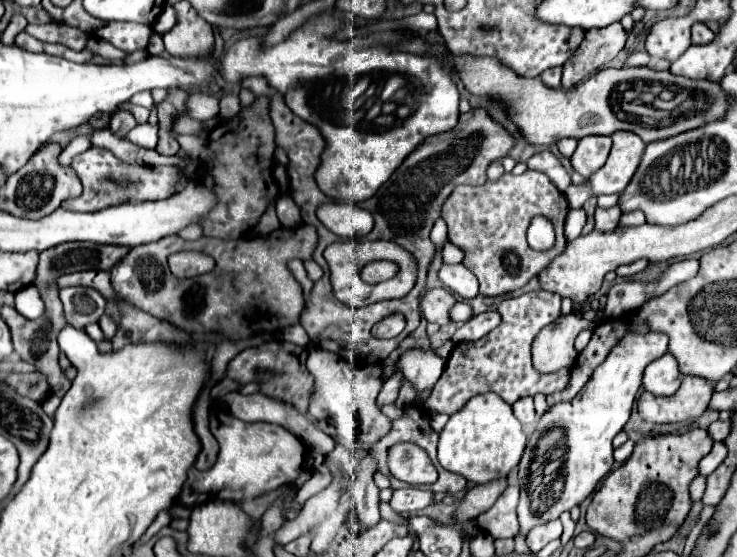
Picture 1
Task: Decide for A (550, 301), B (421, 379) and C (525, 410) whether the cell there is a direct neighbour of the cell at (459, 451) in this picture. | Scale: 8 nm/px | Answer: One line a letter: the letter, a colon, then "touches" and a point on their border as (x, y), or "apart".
A: touches (483, 394)
B: apart
C: touches (517, 417)

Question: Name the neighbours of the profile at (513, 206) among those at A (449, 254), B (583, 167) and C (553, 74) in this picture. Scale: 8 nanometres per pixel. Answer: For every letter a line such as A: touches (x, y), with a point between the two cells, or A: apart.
A: touches (459, 247)
B: apart
C: apart

